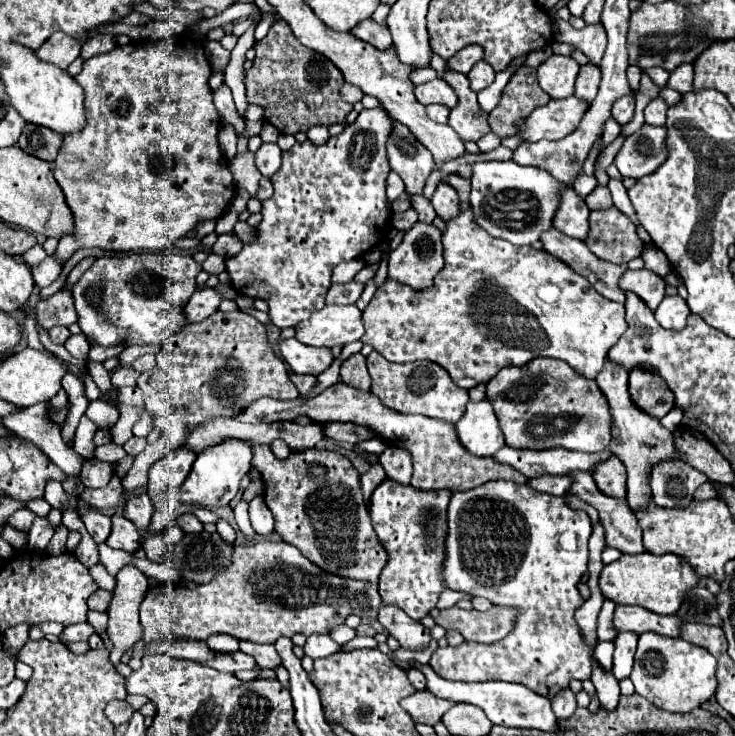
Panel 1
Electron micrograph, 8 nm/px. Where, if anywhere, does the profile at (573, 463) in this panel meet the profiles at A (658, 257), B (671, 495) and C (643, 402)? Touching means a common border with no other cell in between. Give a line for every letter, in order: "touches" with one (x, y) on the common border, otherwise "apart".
A: apart
B: apart
C: apart

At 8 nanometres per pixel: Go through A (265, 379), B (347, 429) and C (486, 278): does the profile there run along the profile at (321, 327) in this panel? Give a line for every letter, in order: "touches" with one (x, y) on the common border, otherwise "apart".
A: apart
B: apart
C: touches (363, 326)

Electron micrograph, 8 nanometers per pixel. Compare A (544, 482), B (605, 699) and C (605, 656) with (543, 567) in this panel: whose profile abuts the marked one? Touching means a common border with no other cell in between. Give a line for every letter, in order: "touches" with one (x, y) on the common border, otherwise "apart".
A: touches (543, 491)
B: touches (592, 670)
C: touches (593, 654)

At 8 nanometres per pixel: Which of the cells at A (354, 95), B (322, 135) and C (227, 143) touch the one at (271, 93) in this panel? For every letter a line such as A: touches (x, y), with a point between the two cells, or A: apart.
A: touches (341, 96)
B: touches (316, 125)
C: apart

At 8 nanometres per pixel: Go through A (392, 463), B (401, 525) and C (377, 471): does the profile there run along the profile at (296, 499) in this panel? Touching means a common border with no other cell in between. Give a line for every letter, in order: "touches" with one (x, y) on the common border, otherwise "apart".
A: apart
B: touches (379, 541)
C: touches (362, 493)

